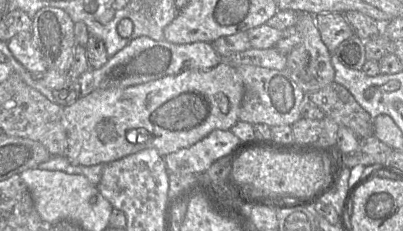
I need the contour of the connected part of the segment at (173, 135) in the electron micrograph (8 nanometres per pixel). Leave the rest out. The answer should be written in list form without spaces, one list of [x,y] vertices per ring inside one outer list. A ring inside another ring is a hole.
[[[223,61],[207,70],[188,69],[143,84],[94,90],[63,108],[68,140],[65,157],[70,164],[83,166],[107,164],[146,148],[154,148],[164,157],[190,147],[213,130],[230,130],[239,121],[243,95],[244,84],[240,74]]]

